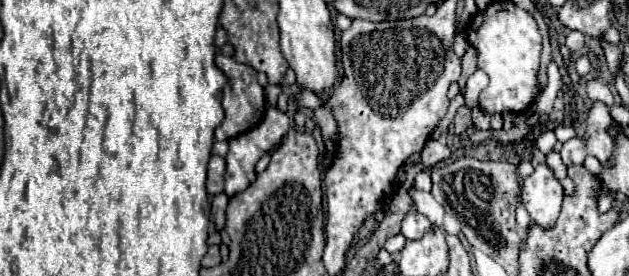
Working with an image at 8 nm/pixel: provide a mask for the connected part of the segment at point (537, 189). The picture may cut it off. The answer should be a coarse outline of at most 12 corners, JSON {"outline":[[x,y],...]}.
{"outline":[[537,165],[521,187],[535,225],[551,229],[563,187],[547,165]]}

